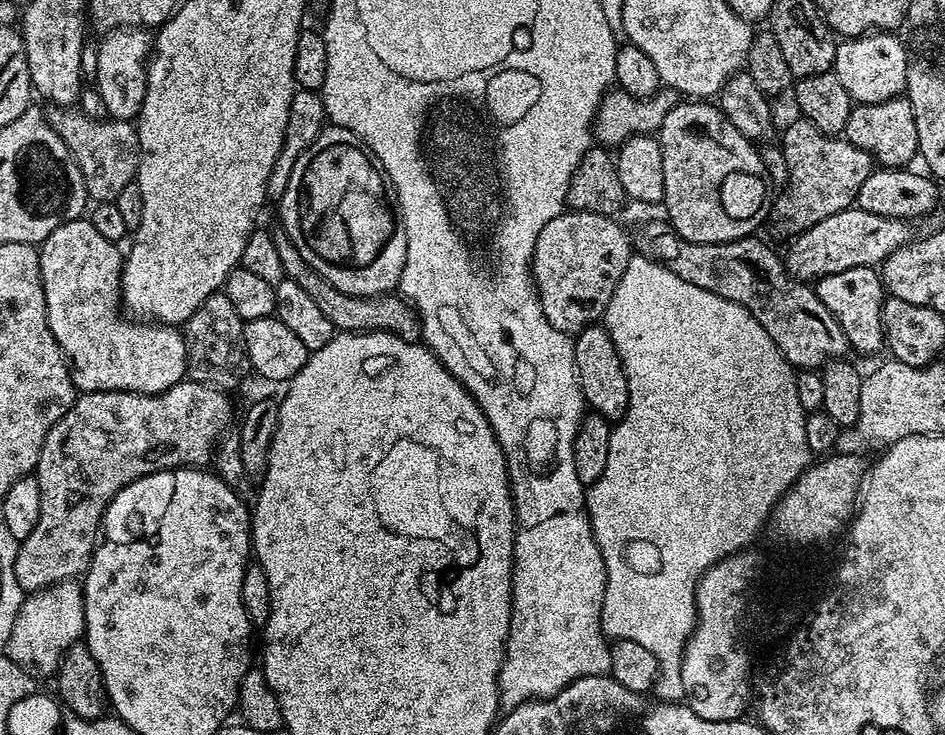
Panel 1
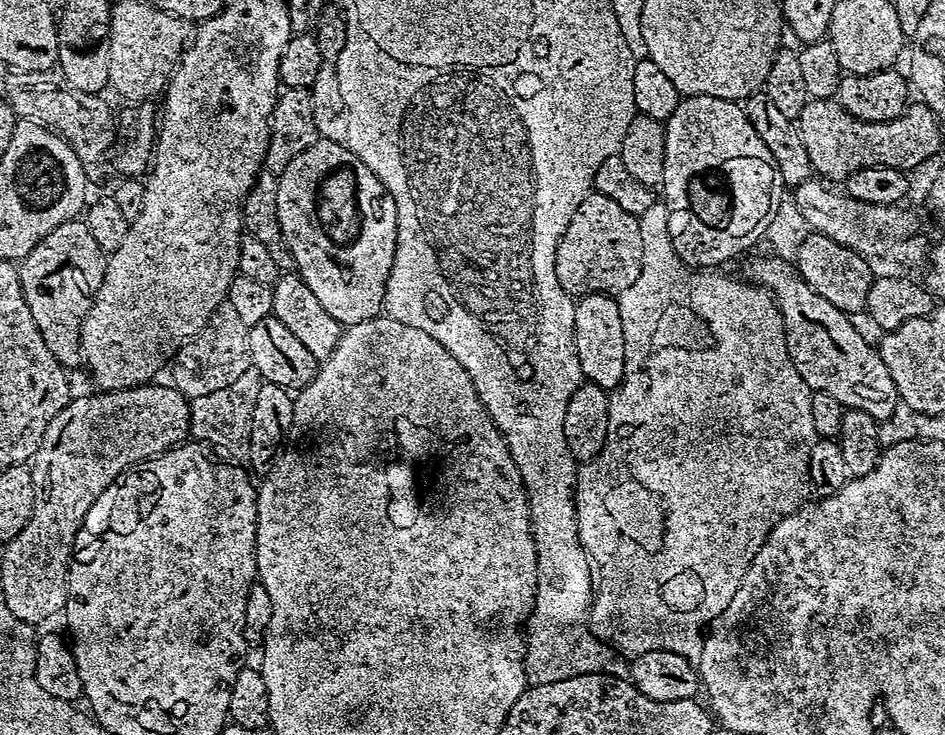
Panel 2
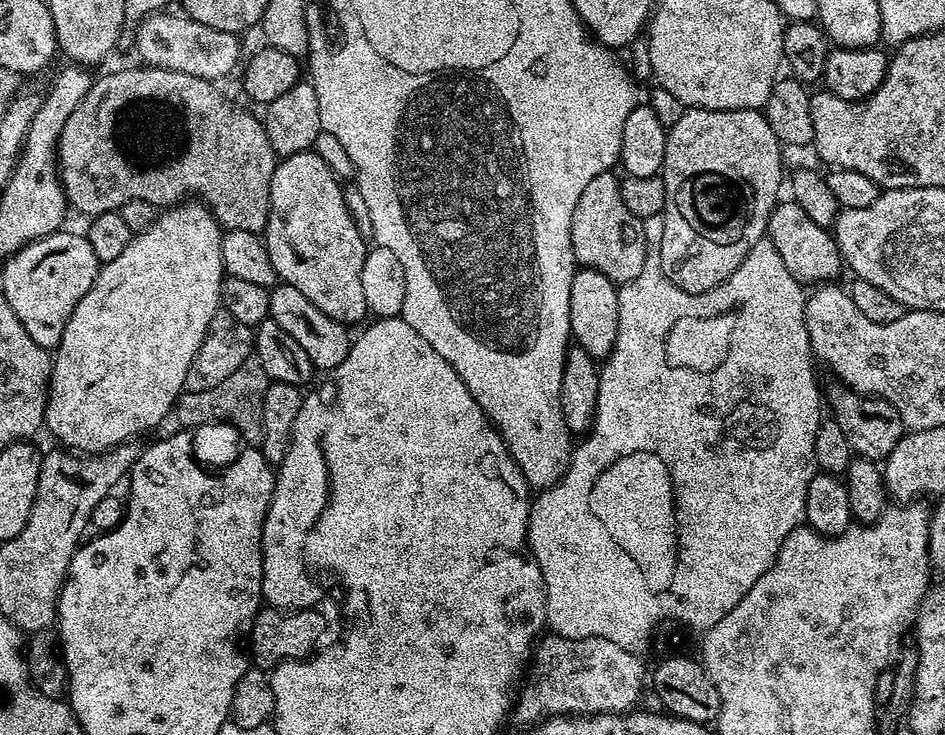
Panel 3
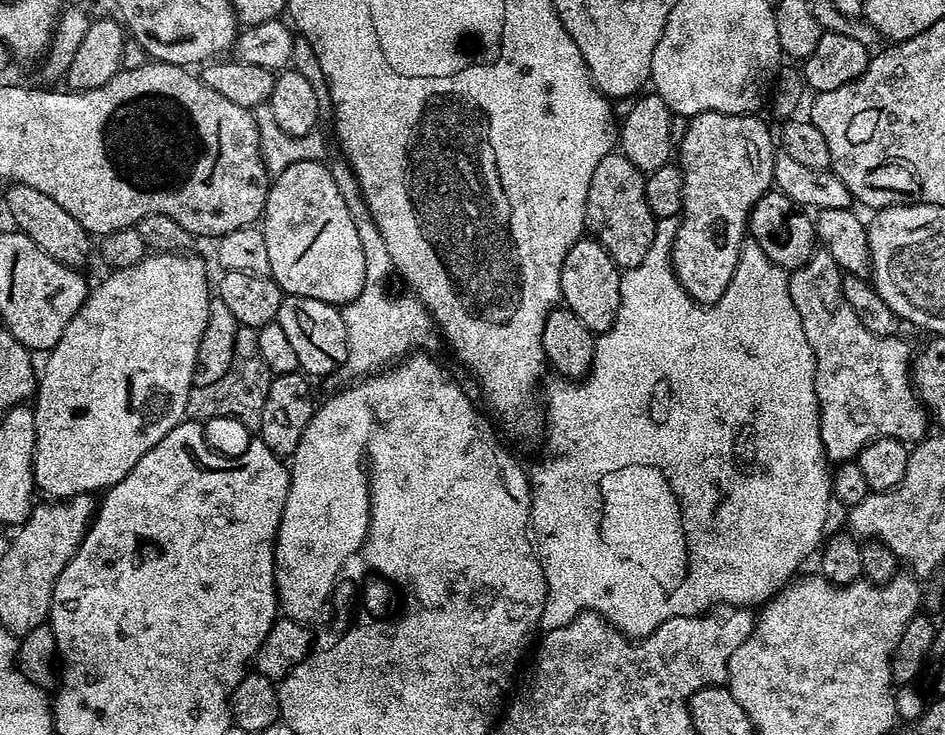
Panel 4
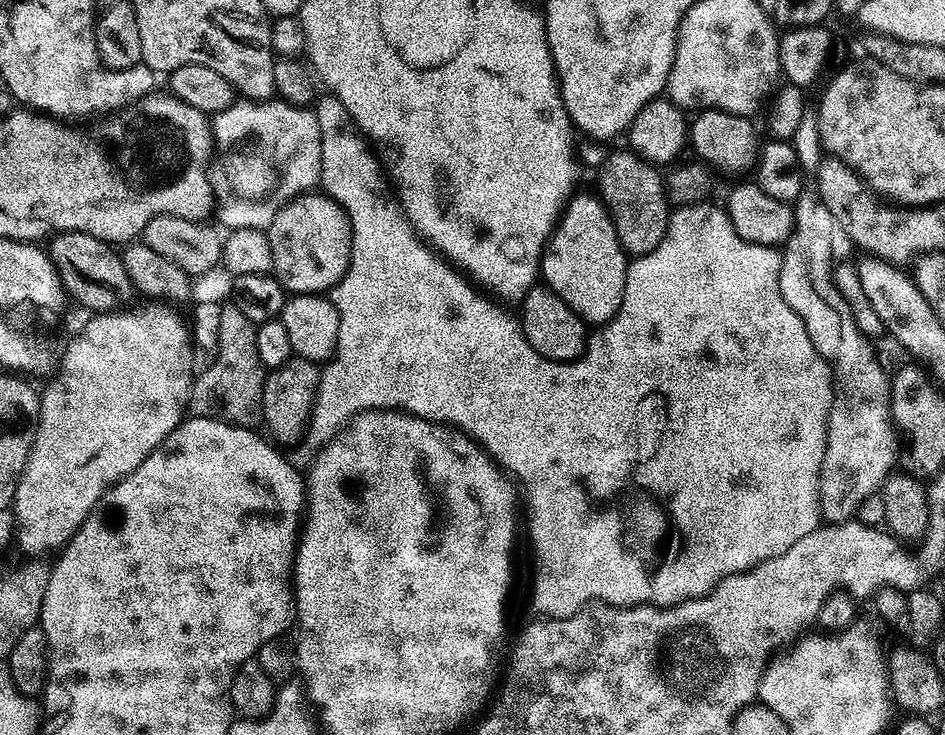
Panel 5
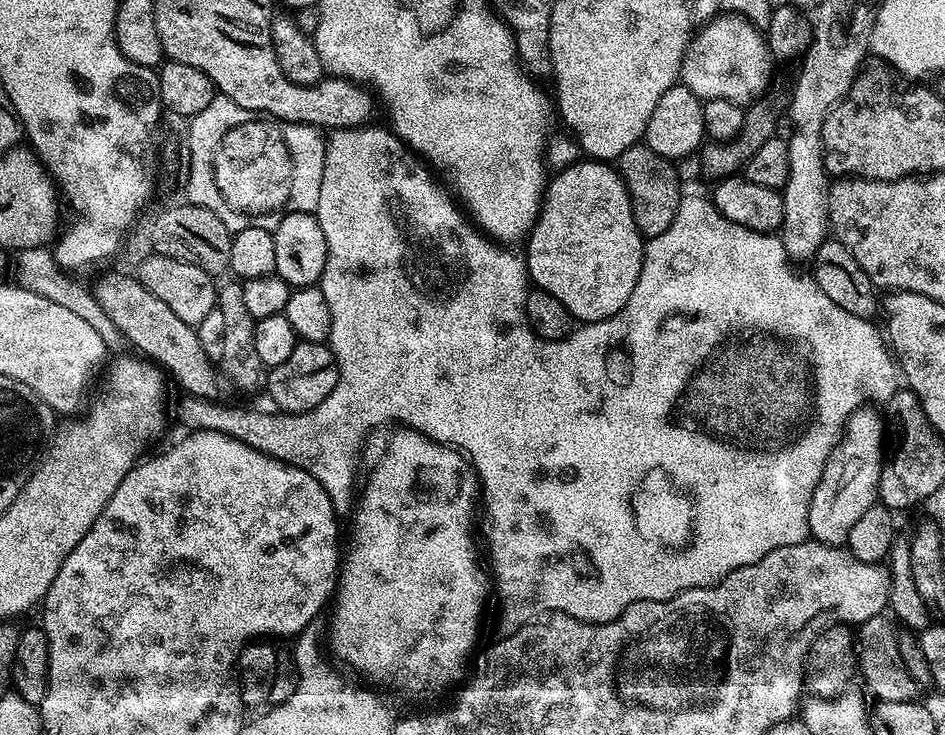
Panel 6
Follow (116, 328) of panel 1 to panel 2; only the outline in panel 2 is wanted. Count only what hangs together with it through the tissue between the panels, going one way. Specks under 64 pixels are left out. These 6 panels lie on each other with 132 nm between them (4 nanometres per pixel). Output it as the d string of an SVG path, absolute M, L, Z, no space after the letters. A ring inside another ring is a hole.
M80 218L62 222L62 226L50 230L50 234L46 234L46 238L42 238L42 242L19 261L26 306L30 306L30 314L34 314L42 342L46 342L50 354L54 354L66 370L81 367L80 331L92 305L92 297L102 286L107 265L105 252L98 242L94 242L90 230Z

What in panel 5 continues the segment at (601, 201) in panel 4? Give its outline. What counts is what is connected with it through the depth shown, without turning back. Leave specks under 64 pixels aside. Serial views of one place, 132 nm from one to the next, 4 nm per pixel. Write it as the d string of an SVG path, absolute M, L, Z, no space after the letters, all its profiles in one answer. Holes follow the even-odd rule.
M631 150L609 151L606 162L598 169L600 192L598 199L608 210L620 244L629 257L645 256L666 234L670 205L666 195L666 180L661 169L649 164Z

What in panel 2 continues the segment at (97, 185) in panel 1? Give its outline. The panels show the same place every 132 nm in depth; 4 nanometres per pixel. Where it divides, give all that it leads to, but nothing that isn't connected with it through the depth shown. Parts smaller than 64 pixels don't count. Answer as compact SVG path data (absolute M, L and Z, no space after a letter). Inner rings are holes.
M55 71L16 72L8 75L12 76L5 78L2 95L8 100L13 114L61 136L74 150L74 154L78 154L85 170L95 174L100 163L108 155L108 159L113 155L118 144L118 120L112 117L112 108L103 100L103 95L74 90L74 86L70 86L70 82L66 82L66 78Z

